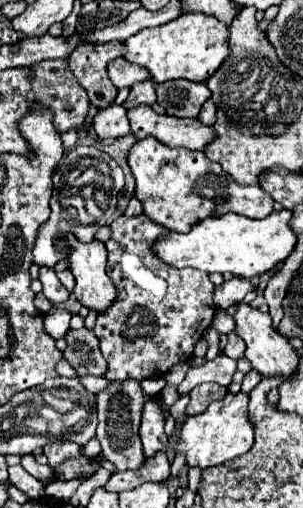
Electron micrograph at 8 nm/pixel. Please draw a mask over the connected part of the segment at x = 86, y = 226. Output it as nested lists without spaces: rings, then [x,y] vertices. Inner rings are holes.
[[[74,147],[70,149],[62,161],[58,163],[54,175],[52,175],[52,199],[50,199],[50,217],[46,223],[40,225],[36,245],[34,245],[34,263],[36,265],[46,265],[54,267],[58,261],[64,259],[62,253],[54,249],[54,235],[58,233],[74,233],[80,241],[90,241],[94,239],[96,231],[102,225],[108,225],[114,219],[116,211],[116,199],[118,191],[124,187],[124,173],[118,167],[118,163],[104,153],[98,147]],[[84,217],[90,217],[90,223]]]

